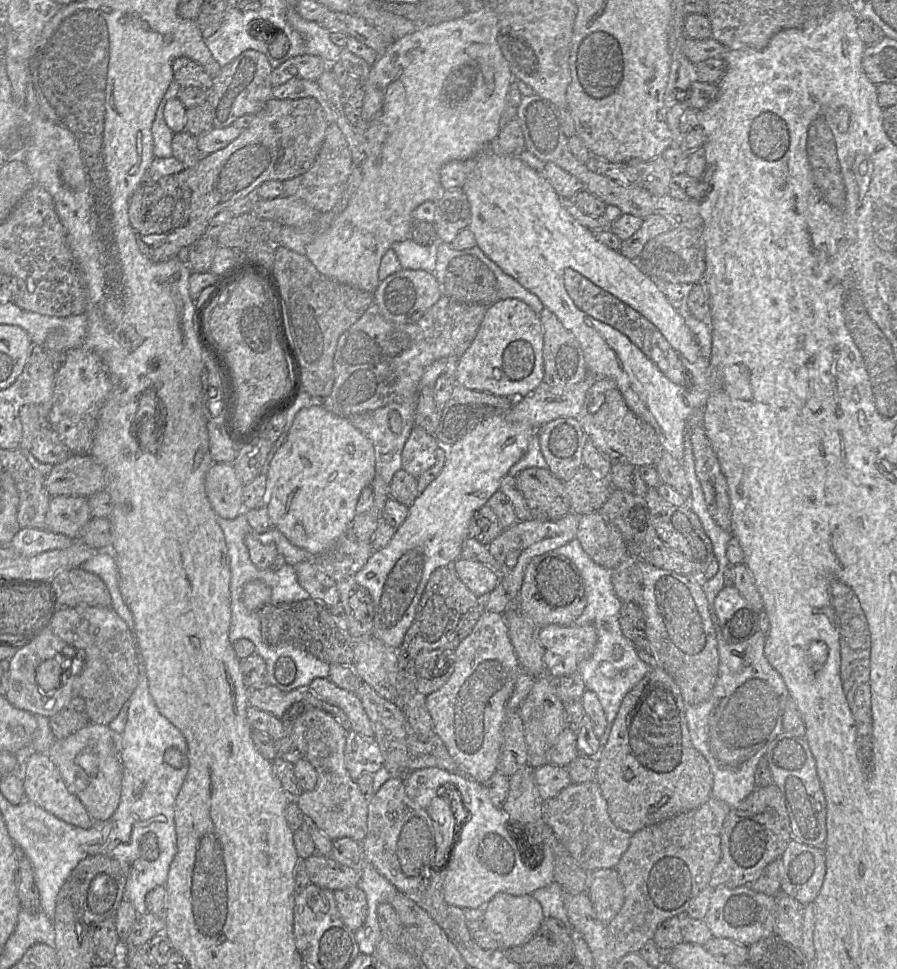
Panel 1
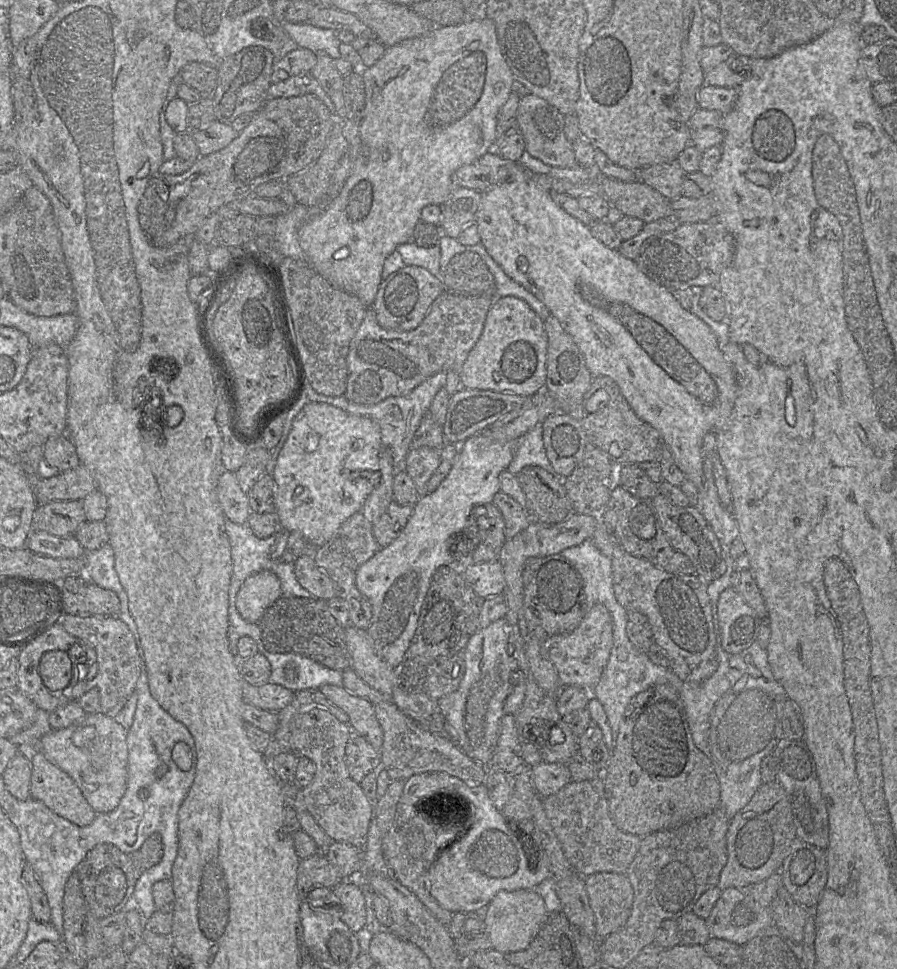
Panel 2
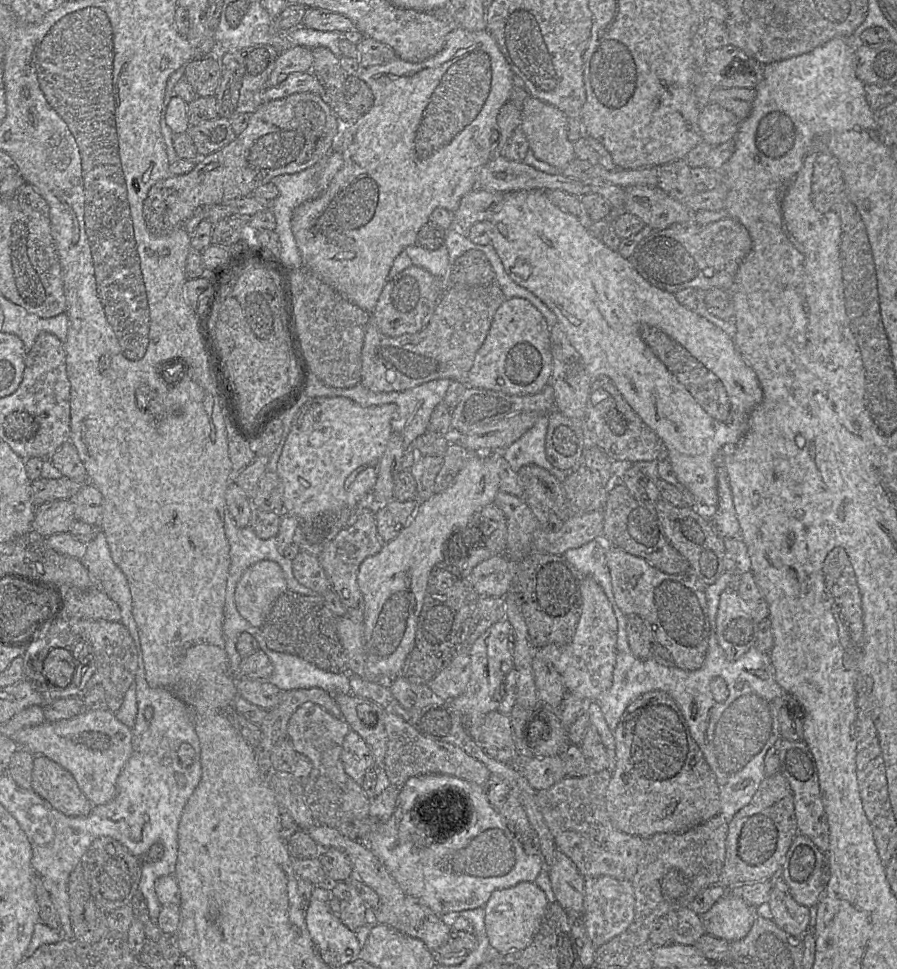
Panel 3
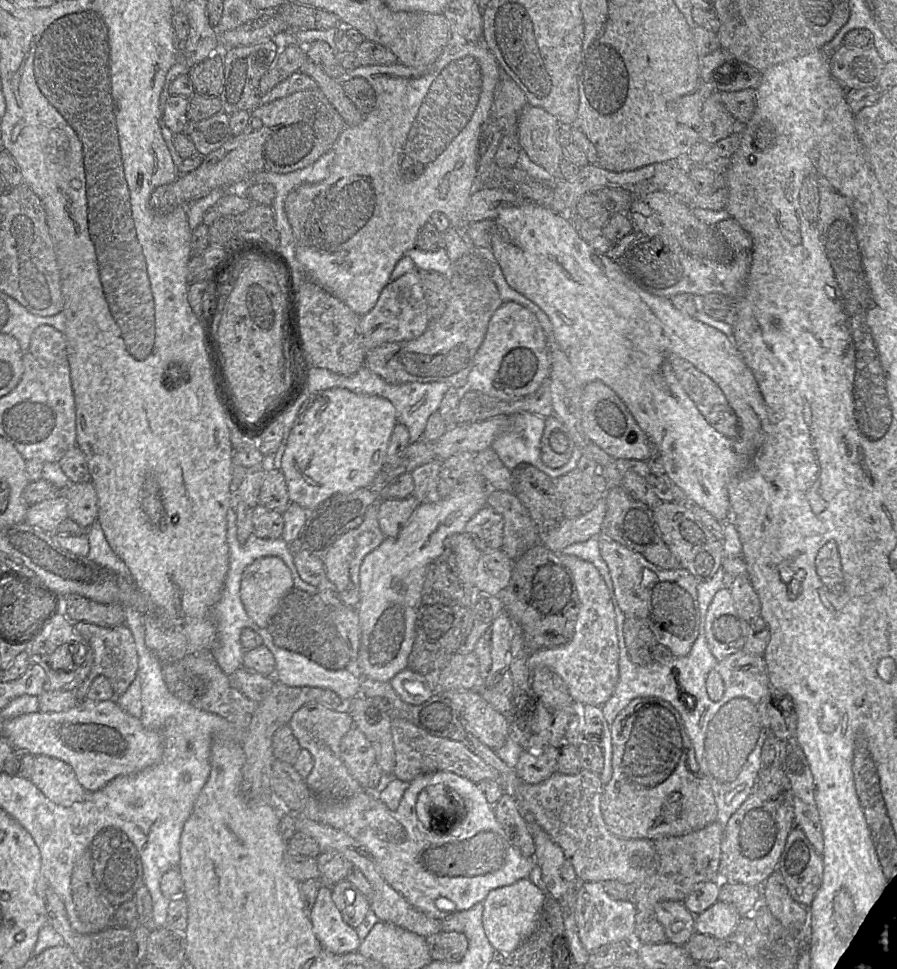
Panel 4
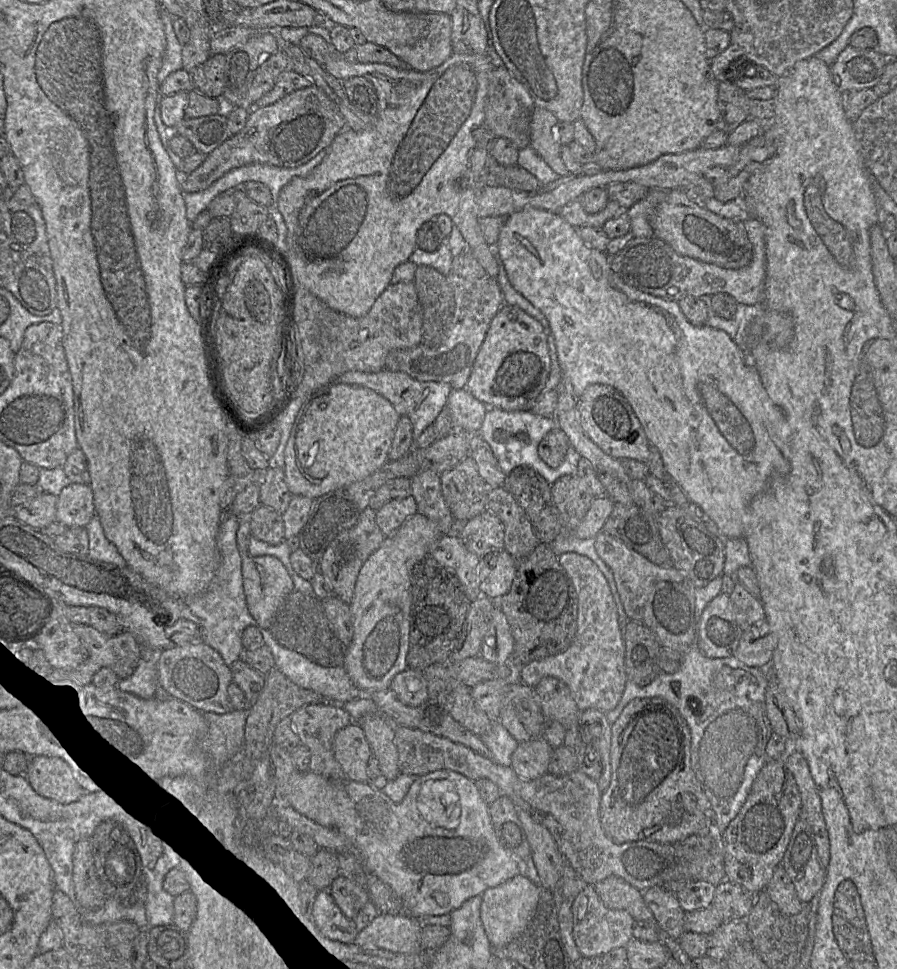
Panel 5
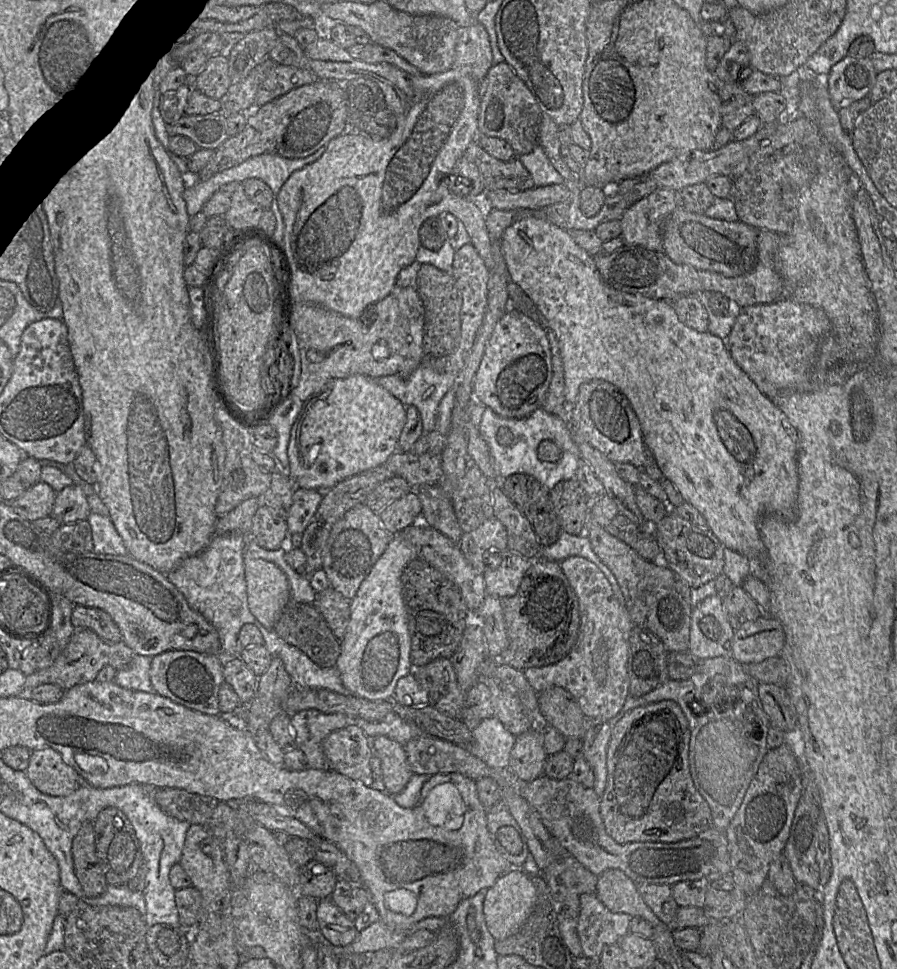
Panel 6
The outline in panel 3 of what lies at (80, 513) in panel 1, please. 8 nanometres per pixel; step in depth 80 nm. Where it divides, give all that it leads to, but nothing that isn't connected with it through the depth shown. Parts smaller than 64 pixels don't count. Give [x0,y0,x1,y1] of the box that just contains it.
[32,499,75,537]

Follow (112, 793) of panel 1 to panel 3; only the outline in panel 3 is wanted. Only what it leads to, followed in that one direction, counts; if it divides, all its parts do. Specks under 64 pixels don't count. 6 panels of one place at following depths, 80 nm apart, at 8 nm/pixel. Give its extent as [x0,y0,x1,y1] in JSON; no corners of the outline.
[12,708,133,805]

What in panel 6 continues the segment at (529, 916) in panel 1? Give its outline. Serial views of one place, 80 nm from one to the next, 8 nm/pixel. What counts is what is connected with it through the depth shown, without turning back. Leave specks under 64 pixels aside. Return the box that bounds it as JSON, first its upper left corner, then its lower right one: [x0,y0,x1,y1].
[483,867,536,940]

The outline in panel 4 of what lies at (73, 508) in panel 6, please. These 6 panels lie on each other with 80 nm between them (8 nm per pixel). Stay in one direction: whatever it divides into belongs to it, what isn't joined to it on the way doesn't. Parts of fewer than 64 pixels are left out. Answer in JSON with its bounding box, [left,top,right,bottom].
[62,481,98,529]

